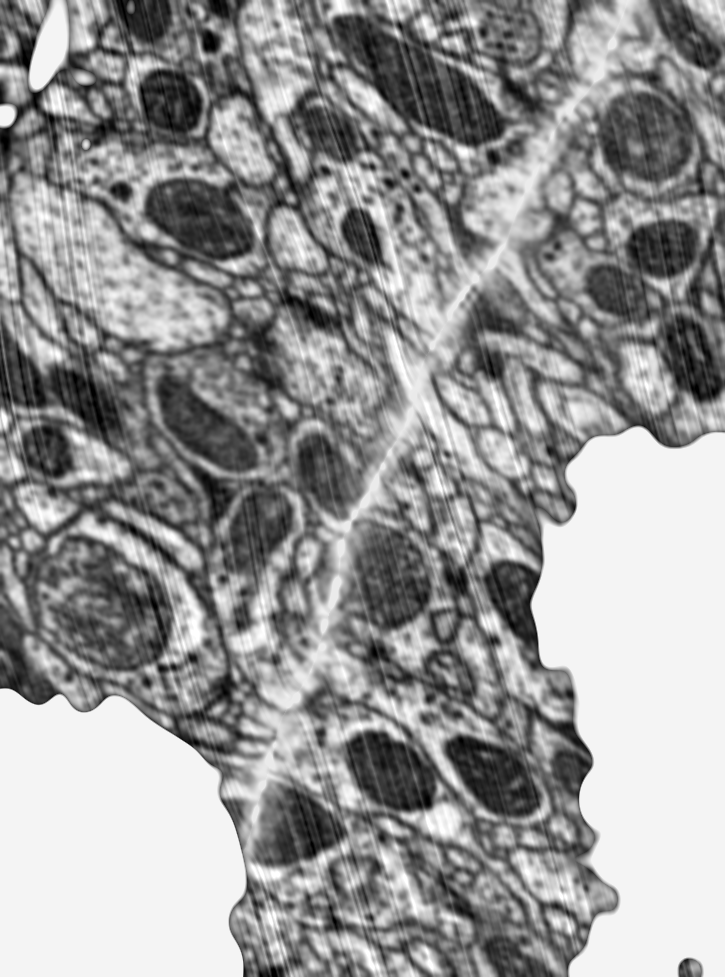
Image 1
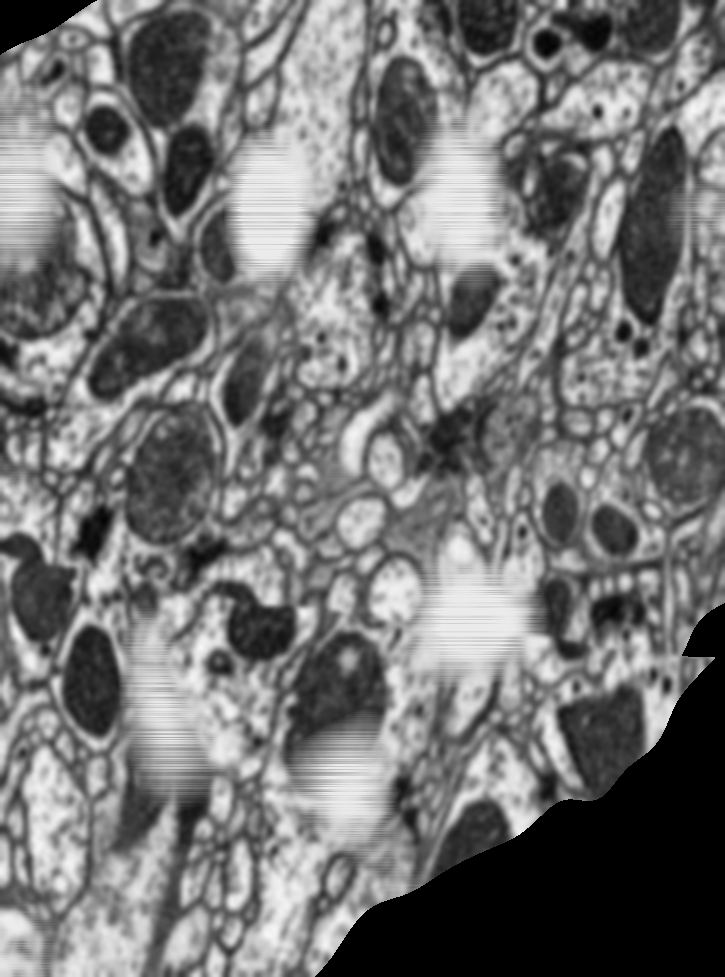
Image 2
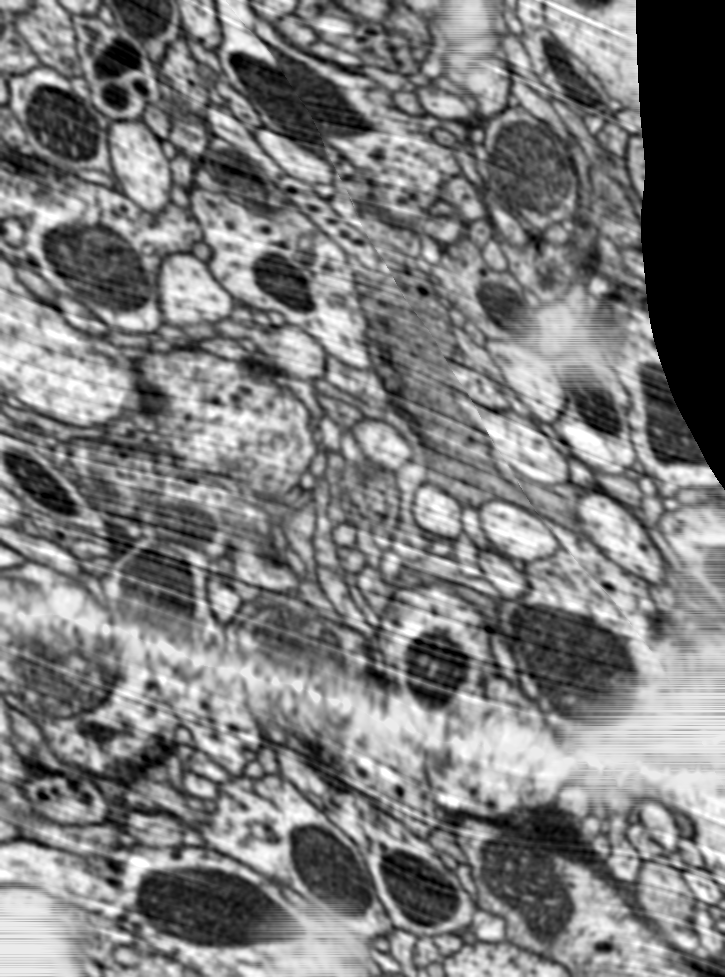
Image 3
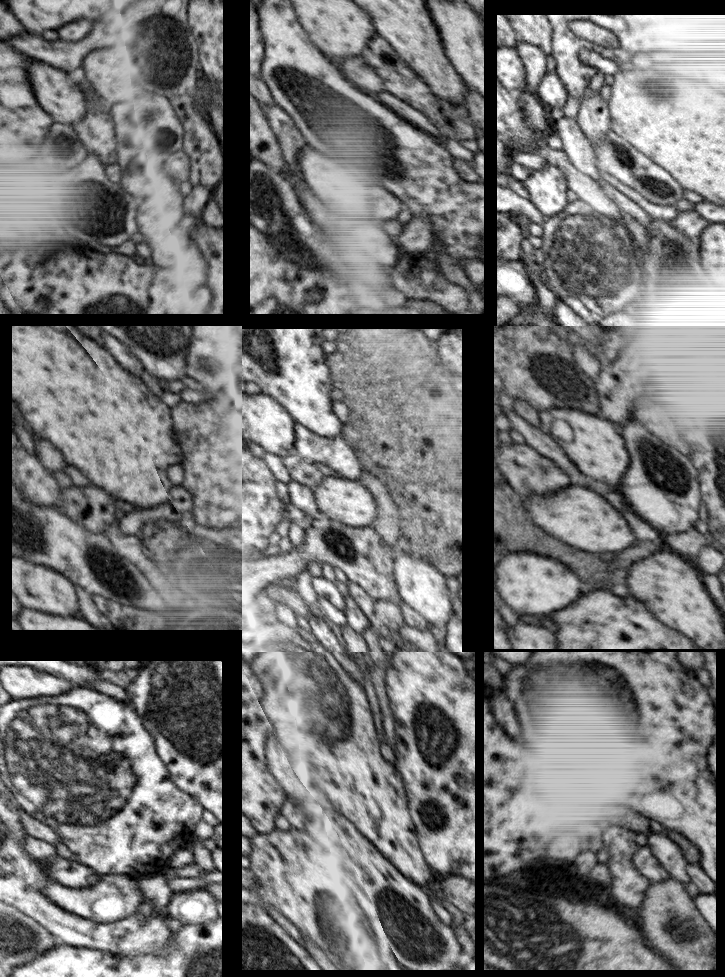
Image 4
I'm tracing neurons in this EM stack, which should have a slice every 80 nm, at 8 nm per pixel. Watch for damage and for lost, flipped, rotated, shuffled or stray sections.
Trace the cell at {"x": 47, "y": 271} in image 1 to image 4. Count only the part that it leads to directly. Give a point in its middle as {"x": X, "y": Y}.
{"x": 128, "y": 448}

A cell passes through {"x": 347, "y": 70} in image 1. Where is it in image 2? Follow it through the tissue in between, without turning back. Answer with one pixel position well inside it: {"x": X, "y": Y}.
{"x": 610, "y": 210}

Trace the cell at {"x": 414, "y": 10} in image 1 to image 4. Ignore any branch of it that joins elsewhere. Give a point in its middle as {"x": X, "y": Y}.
{"x": 338, "y": 24}

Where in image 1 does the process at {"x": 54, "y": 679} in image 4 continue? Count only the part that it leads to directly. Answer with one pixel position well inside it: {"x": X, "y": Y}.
{"x": 46, "y": 509}

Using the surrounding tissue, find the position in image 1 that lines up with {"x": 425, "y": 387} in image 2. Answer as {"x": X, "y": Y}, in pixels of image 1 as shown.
{"x": 411, "y": 335}

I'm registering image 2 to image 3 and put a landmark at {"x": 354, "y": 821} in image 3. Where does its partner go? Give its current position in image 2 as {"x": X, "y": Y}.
{"x": 99, "y": 583}

